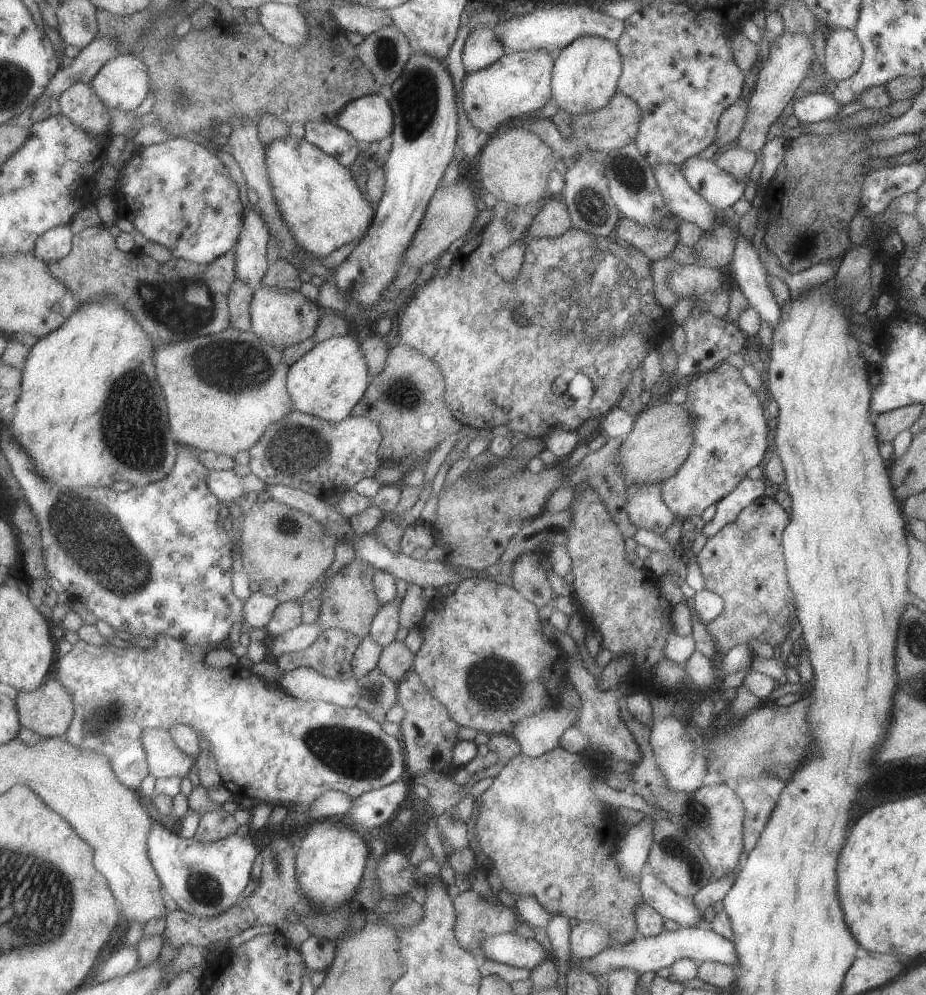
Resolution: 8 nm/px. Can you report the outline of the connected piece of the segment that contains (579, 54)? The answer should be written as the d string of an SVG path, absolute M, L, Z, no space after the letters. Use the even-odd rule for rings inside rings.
M582 36L564 48L556 58L552 78L553 102L572 116L599 110L609 104L617 93L622 70L623 61L616 43L604 38Z

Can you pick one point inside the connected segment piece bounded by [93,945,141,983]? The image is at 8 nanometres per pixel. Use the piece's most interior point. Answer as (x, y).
(124, 961)

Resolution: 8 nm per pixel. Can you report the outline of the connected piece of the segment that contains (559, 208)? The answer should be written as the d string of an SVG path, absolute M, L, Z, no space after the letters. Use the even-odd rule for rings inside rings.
M551 196L528 228L528 236L531 239L559 238L573 226L571 213L563 197Z

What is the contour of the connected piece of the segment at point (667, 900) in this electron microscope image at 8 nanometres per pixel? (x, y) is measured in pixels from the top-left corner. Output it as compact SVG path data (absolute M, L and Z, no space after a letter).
M652 871L639 876L638 884L642 900L654 911L657 911L664 920L678 922L681 927L703 926L702 912L697 910L691 898L679 896L673 892Z

